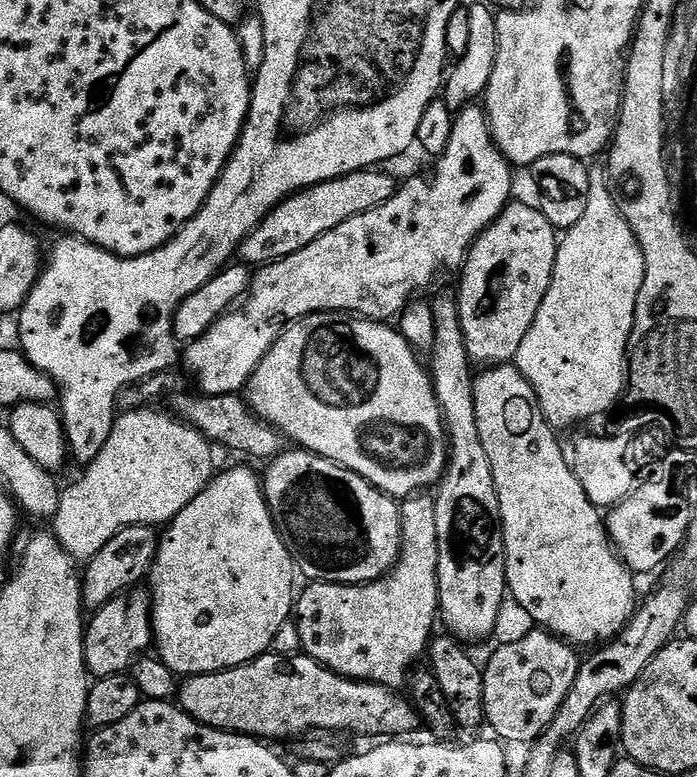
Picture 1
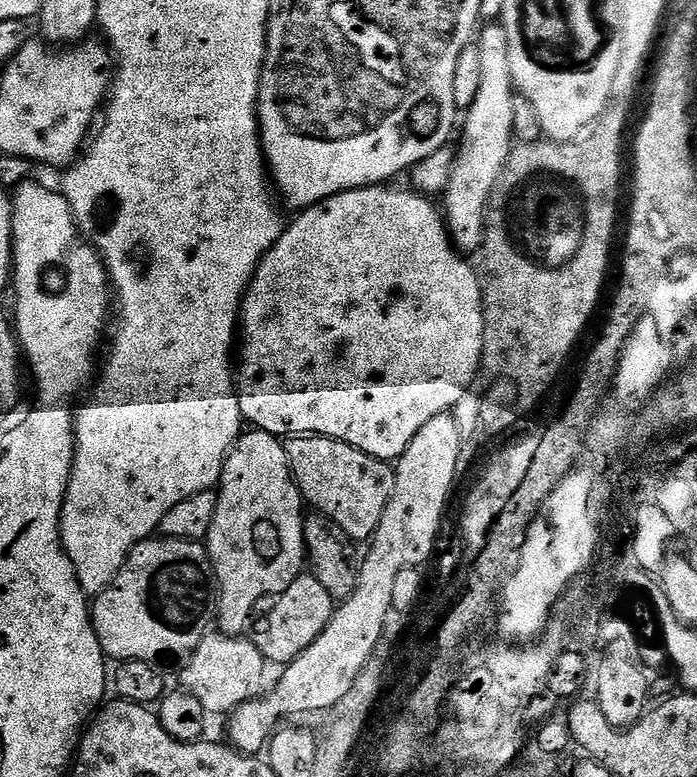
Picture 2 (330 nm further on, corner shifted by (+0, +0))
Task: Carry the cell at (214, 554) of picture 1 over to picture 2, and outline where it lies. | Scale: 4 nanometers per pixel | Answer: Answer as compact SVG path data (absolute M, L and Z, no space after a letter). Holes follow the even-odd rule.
M259 430L245 431L224 459L214 522L210 522L206 541L216 575L218 628L220 624L223 635L243 637L256 603L263 596L279 596L305 571L305 513L300 508L300 489L292 479L281 437Z

